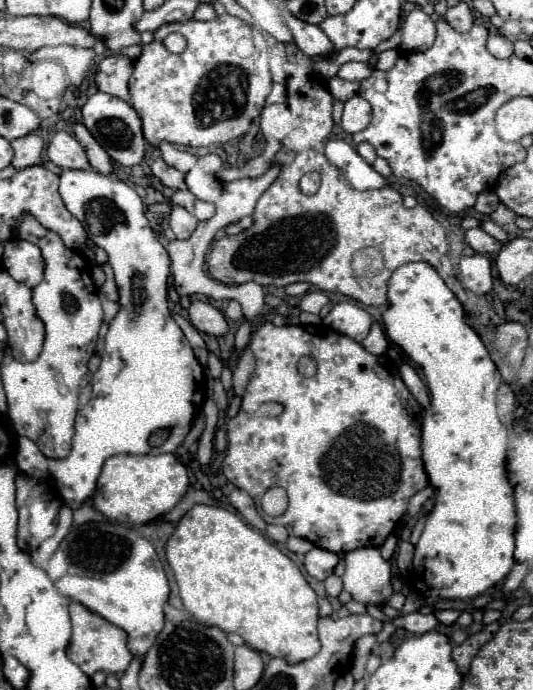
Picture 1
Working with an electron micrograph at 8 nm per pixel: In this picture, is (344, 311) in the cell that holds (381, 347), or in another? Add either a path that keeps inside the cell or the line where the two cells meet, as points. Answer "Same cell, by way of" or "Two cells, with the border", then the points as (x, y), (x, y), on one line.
Two cells, with the border (361, 342), (366, 338), (366, 335), (368, 335), (373, 321)

